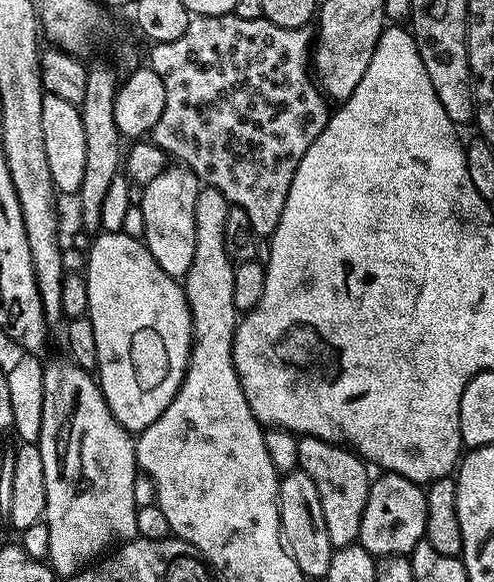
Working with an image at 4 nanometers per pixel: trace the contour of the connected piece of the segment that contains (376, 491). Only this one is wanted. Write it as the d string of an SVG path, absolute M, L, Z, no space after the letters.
M383 472L371 483L365 512L361 516L358 545L376 556L410 555L415 546L424 541L427 529L427 496L424 487L400 474Z

